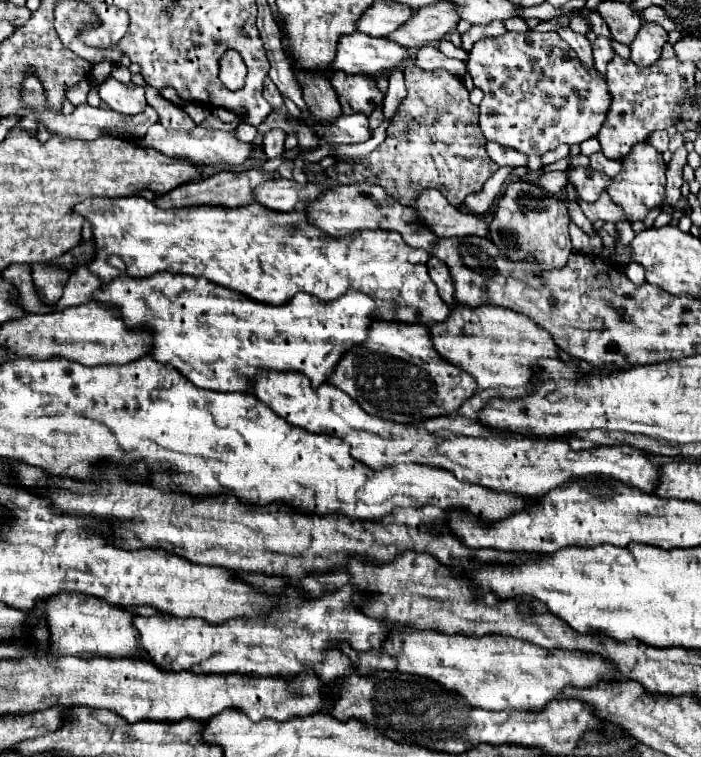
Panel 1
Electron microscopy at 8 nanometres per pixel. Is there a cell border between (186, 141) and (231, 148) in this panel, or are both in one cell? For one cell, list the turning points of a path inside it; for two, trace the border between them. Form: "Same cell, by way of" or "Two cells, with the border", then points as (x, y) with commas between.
Same cell, by way of (208, 144)

